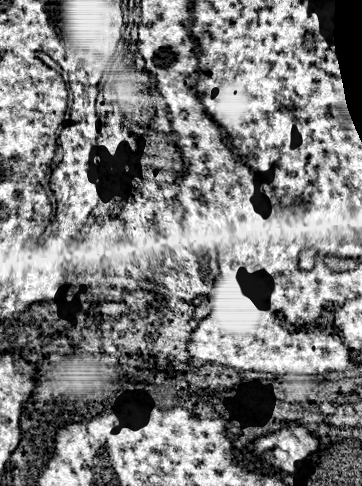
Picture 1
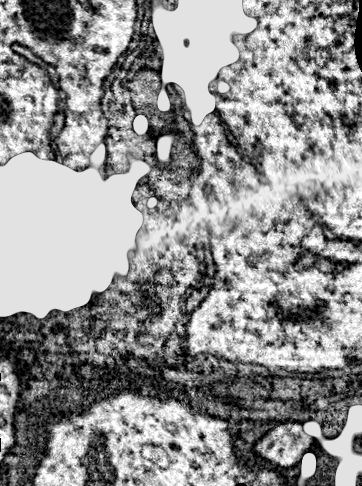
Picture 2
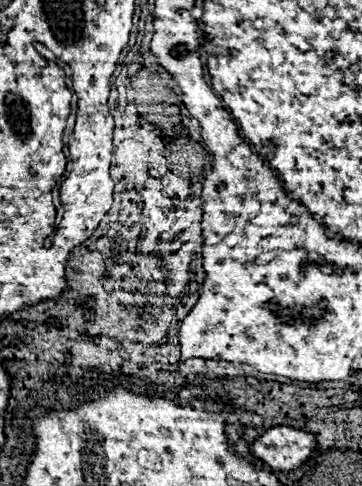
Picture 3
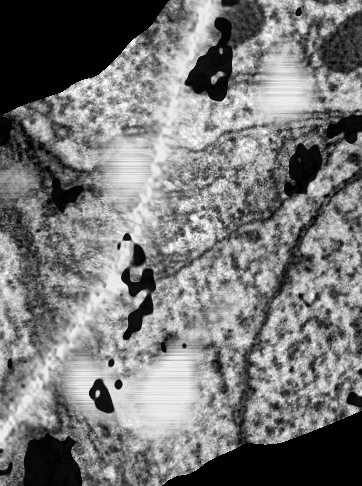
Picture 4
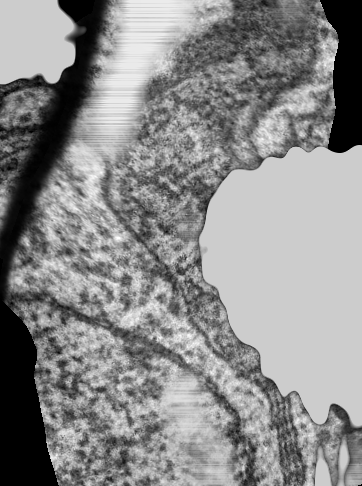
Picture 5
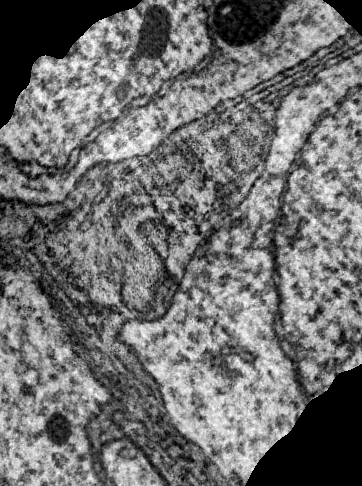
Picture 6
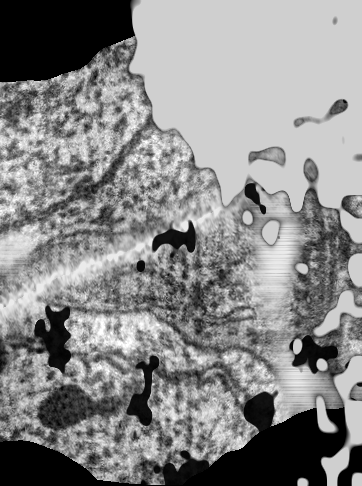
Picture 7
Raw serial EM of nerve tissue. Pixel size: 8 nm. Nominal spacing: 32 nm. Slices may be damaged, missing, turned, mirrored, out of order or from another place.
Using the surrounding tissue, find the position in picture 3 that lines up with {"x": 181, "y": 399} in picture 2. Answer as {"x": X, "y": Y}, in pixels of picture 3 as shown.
{"x": 174, "y": 403}

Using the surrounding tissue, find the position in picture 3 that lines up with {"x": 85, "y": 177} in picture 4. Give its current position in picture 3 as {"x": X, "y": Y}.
{"x": 72, "y": 294}

